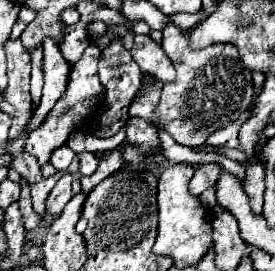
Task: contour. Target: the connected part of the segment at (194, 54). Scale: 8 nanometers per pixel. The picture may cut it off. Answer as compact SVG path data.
M166 25L162 35L162 49L176 67L176 81L166 83L162 89L162 99L156 109L158 123L164 125L176 143L202 145L216 129L236 121L240 113L252 107L252 73L246 69L232 43L214 43L194 51L188 45L188 31L176 25Z

